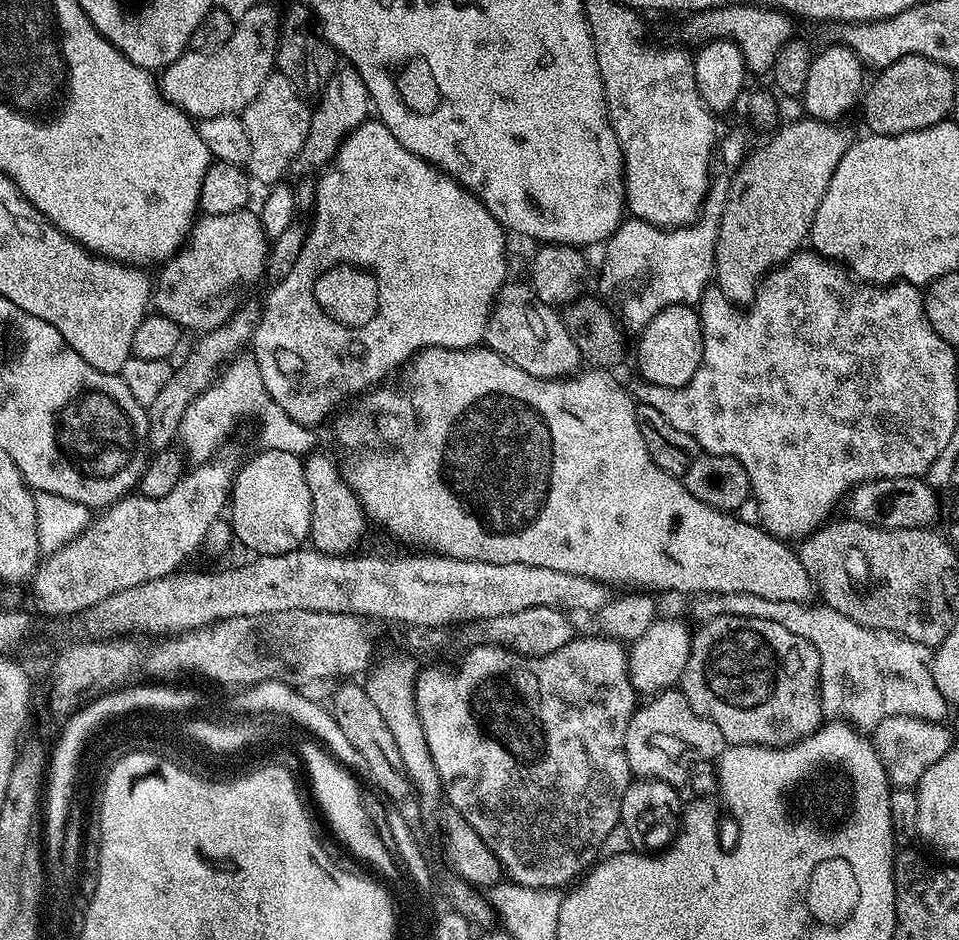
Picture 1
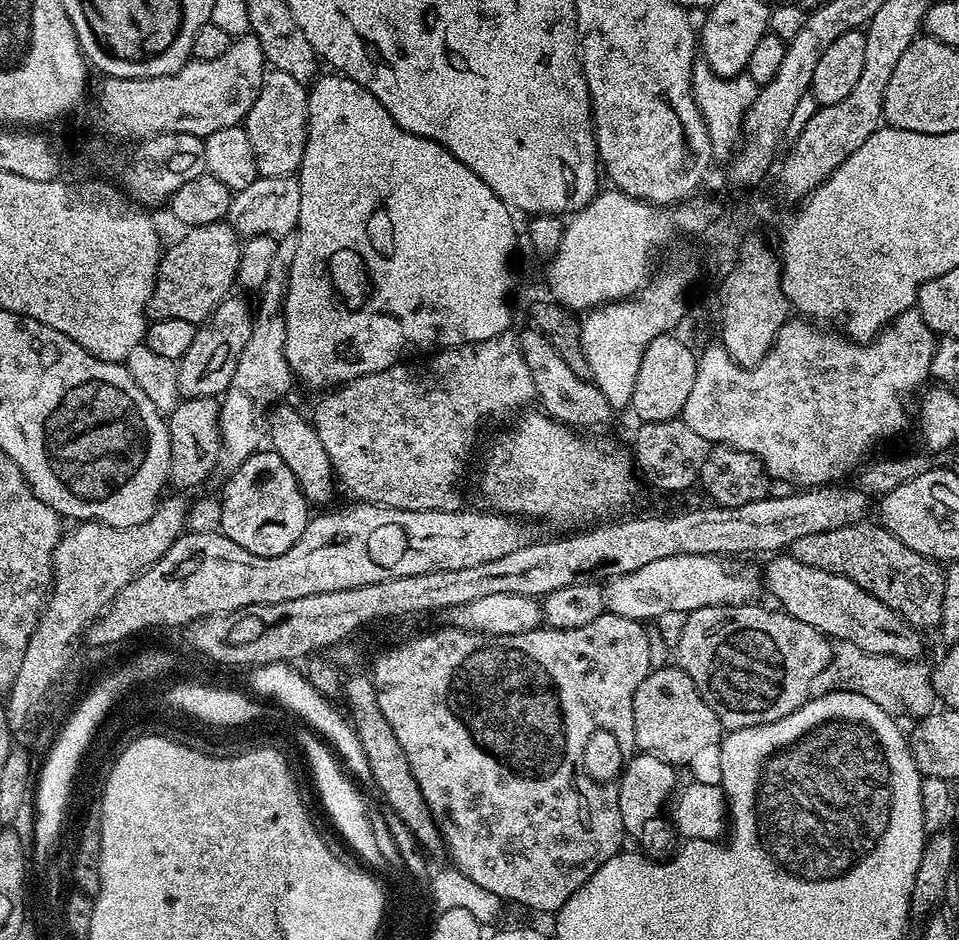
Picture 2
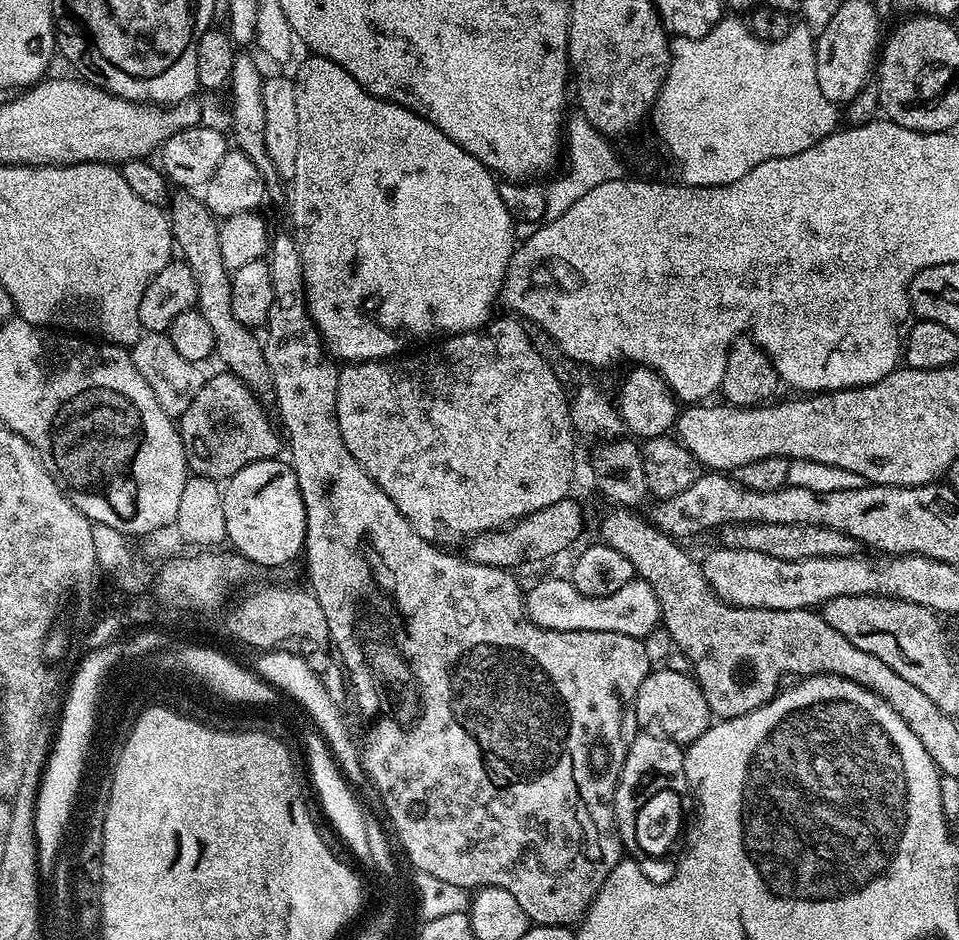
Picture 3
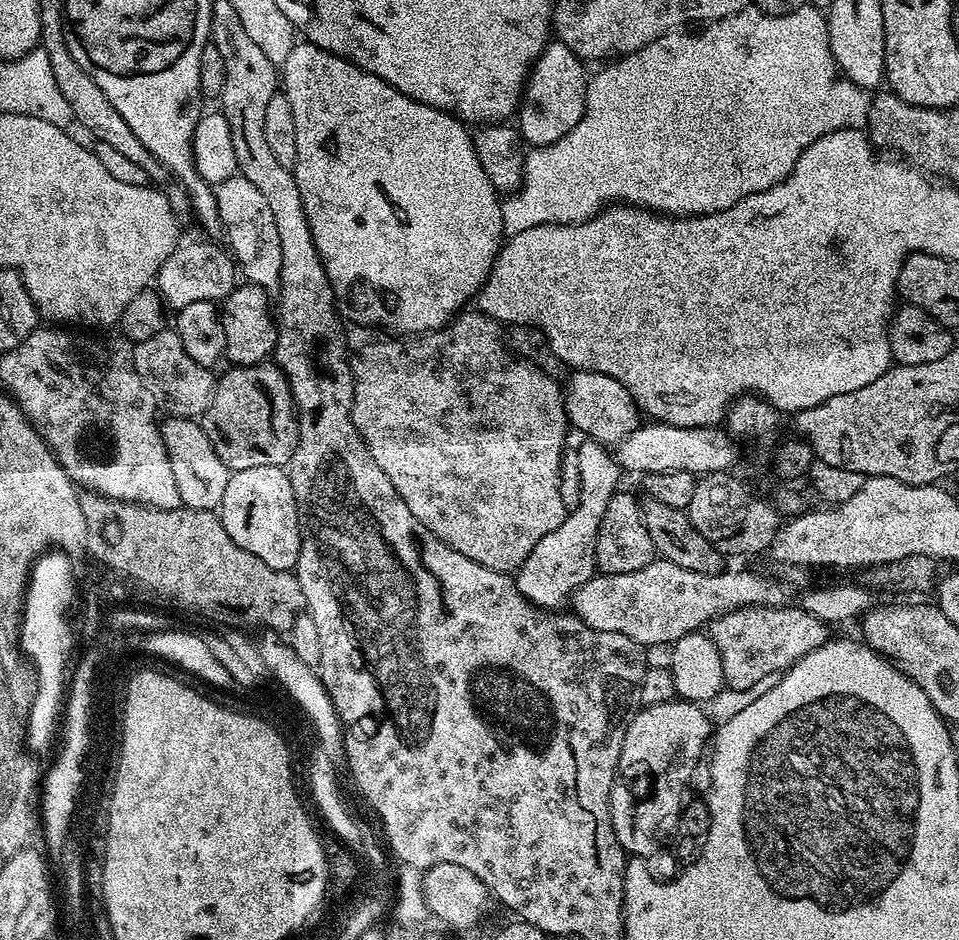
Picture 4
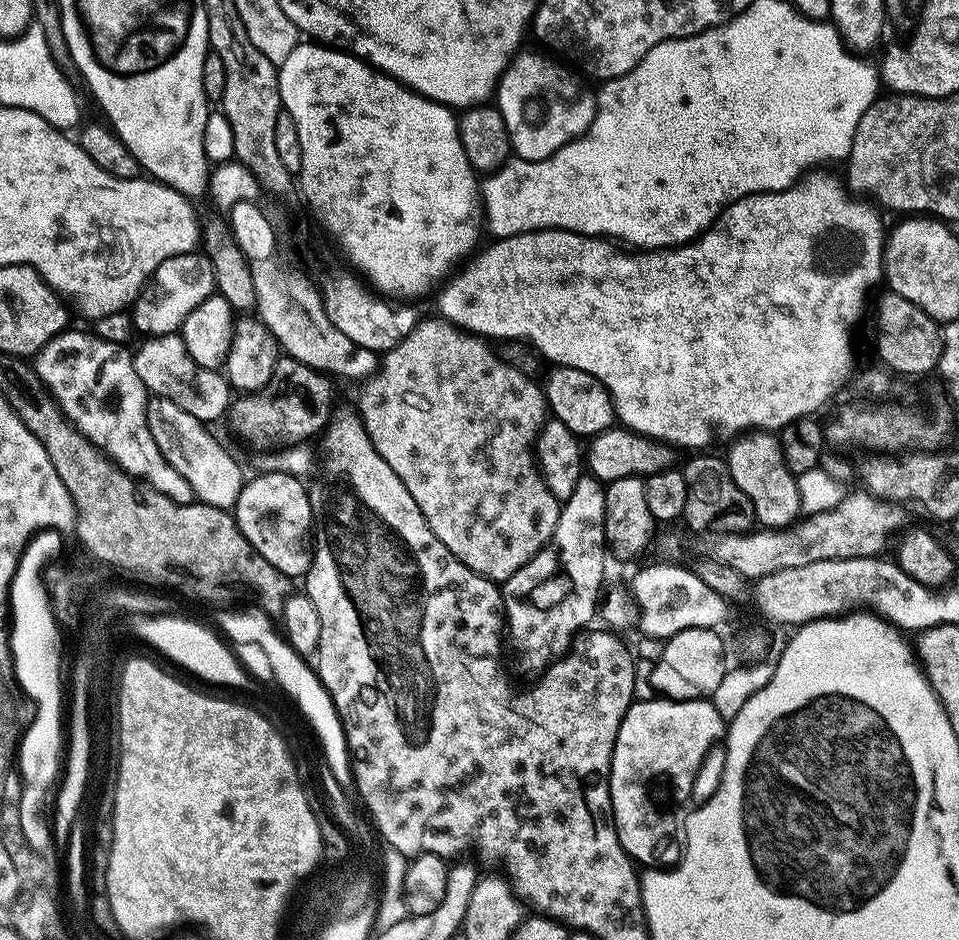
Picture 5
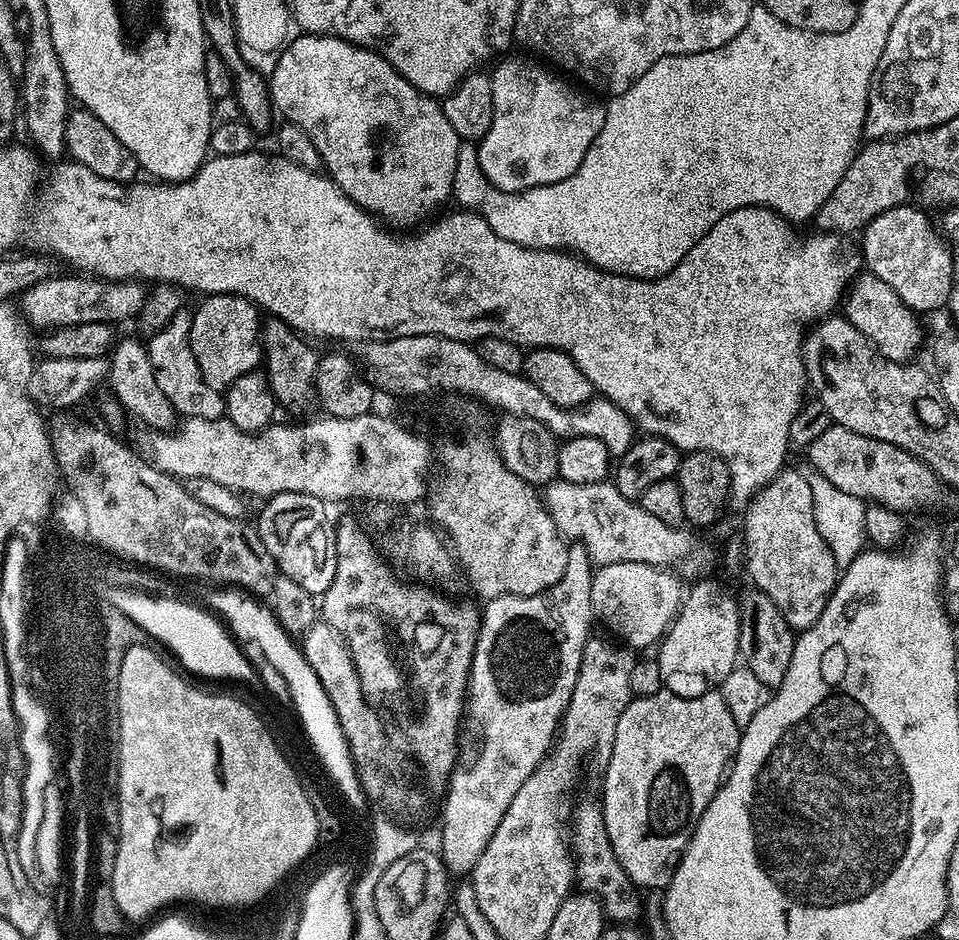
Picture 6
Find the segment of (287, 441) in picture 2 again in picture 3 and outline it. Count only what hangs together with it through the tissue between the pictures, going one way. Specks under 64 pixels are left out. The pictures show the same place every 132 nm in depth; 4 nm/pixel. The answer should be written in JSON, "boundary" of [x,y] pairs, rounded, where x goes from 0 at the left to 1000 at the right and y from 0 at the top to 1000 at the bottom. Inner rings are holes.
{"boundary":[[[196,202],[180,203],[177,209],[178,217],[179,253],[187,271],[192,280],[198,283],[204,297],[204,322],[208,332],[223,350],[224,378],[229,379],[230,385],[234,386],[230,388],[245,398],[262,417],[266,417],[272,423],[278,422],[277,419],[284,417],[284,399],[282,389],[277,389],[272,359],[264,350],[252,347],[252,343],[244,338],[244,330],[240,326],[242,296],[239,285],[231,279],[229,238],[226,231],[222,230],[208,207]]]}

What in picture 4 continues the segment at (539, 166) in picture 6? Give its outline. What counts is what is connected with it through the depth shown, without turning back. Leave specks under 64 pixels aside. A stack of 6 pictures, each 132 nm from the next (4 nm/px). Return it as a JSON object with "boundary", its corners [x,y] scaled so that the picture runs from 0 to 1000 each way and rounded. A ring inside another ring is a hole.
{"boundary":[[[572,45],[551,78],[551,88],[542,107],[540,139],[547,154],[564,157],[582,151],[586,143],[594,143],[609,120],[614,82],[609,81],[610,65],[605,64],[590,48]]]}

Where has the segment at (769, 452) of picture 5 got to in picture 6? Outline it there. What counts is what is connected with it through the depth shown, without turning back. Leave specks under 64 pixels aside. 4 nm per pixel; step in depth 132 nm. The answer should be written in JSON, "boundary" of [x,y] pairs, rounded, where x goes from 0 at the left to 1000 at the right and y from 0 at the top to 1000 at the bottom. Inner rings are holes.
{"boundary":[[[815,500],[775,541],[776,593],[783,620],[815,652],[828,670],[847,668],[872,627],[874,603],[865,581],[853,566],[849,527],[839,503]]]}

